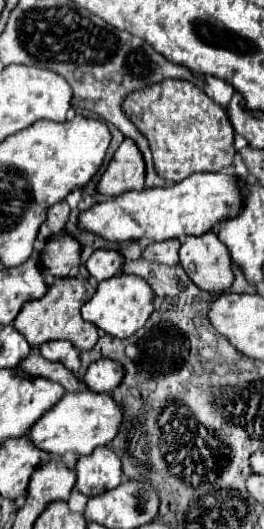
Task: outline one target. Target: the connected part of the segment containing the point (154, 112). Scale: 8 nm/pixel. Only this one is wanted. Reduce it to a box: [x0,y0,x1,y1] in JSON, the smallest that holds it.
[124,80,236,182]

